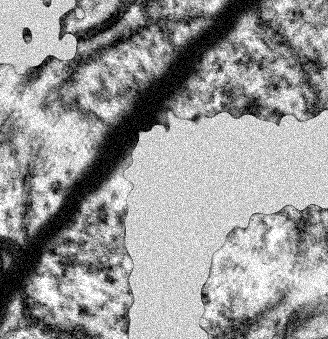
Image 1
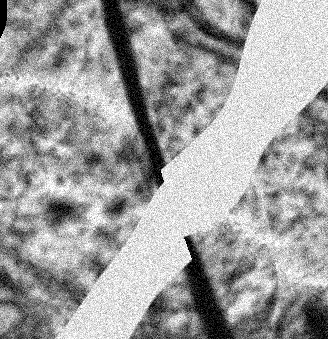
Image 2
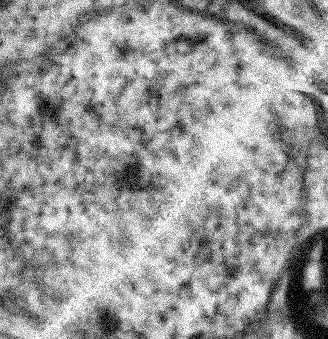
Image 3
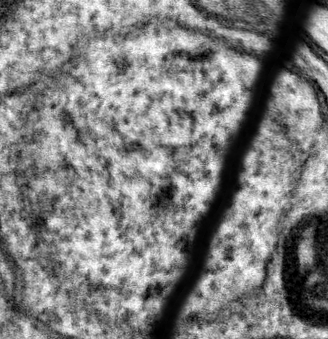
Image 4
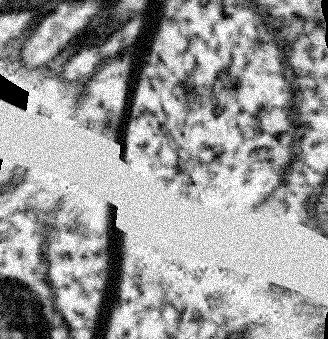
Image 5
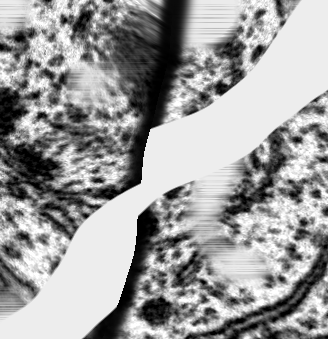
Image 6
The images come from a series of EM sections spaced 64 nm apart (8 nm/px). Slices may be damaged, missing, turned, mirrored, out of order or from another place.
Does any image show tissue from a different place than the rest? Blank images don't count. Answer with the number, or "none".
6

